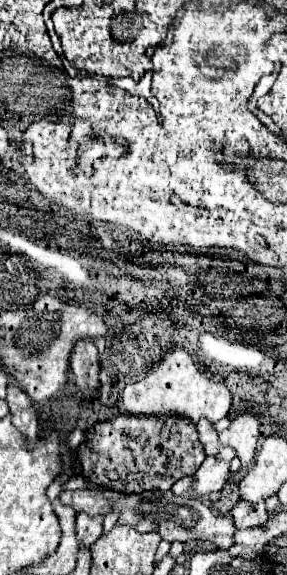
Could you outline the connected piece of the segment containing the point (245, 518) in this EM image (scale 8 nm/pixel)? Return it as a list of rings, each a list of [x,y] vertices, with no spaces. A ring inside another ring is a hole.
[[[238,500],[232,508],[232,518],[236,520],[238,528],[250,528],[250,526],[258,526],[258,524],[266,522],[268,514],[266,514],[266,508],[264,508],[262,500],[258,504]]]

